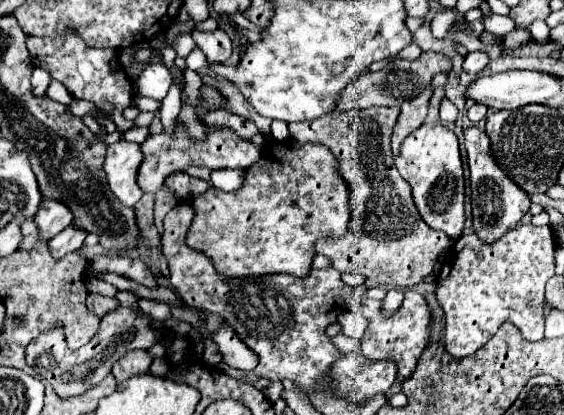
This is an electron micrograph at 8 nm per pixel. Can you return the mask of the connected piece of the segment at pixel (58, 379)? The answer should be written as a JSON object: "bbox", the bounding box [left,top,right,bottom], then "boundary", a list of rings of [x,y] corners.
{"bbox":[27,292,161,398],"boundary":[[[117,292],[115,298],[119,300],[119,308],[115,312],[109,312],[101,320],[97,336],[85,348],[71,352],[61,326],[46,330],[35,342],[27,346],[27,364],[53,386],[59,398],[71,398],[83,394],[85,390],[97,386],[105,376],[111,374],[111,366],[117,362],[117,358],[123,358],[131,350],[139,350],[139,348],[147,350],[155,342],[159,342],[161,334],[151,330],[149,326],[151,318],[139,310],[137,296],[129,292]]]}

